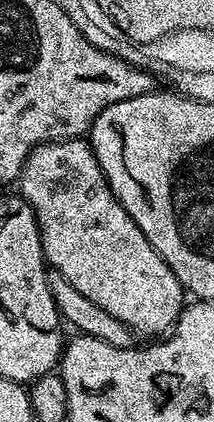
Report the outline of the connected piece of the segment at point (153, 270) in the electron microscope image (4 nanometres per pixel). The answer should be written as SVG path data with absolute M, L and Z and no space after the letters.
M65 138L36 147L20 173L19 186L19 193L28 201L36 217L44 260L51 269L66 276L66 280L70 280L70 284L74 284L82 296L94 300L98 308L106 308L110 316L118 316L122 324L132 329L133 335L164 336L171 331L186 305L186 291L166 260L162 260L150 240L142 236L142 228L130 220L130 212L126 212L126 208L114 196L96 154L87 141Z

